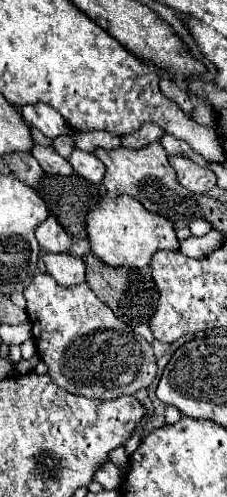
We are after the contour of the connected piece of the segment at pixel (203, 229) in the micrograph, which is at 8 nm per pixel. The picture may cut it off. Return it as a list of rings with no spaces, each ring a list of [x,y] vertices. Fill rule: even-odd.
[[[195,218],[195,220],[189,222],[189,230],[191,230],[193,236],[205,236],[205,234],[211,230],[211,224],[209,224],[207,220],[201,220],[201,218],[197,220],[197,218]]]

